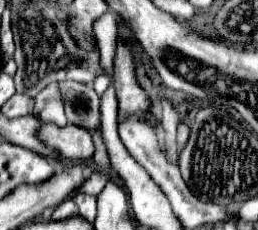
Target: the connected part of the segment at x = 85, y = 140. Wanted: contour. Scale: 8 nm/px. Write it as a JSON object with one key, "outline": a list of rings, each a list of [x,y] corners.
{"outline":[[[41,123],[37,137],[41,137],[41,143],[57,149],[57,153],[69,161],[89,161],[95,151],[89,131],[73,123],[65,127],[59,127],[55,123]]]}

